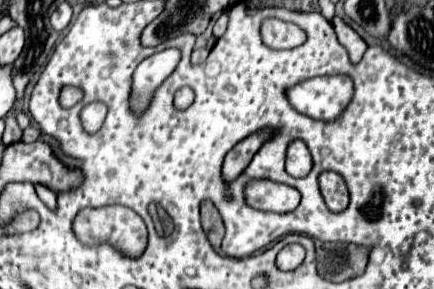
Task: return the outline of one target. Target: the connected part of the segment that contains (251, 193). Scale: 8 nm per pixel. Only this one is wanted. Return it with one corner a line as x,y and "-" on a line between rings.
254,182
246,190
246,200
252,208
268,212
292,212
300,204
302,196
296,188
274,184
274,182

